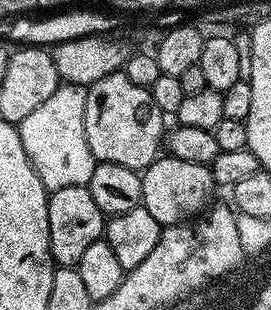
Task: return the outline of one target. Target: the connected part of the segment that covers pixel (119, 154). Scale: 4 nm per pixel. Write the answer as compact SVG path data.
M125 71L108 74L86 88L84 138L88 138L88 150L92 150L95 161L144 170L160 155L158 146L164 142L162 120L164 114L156 106L150 89L136 86Z

